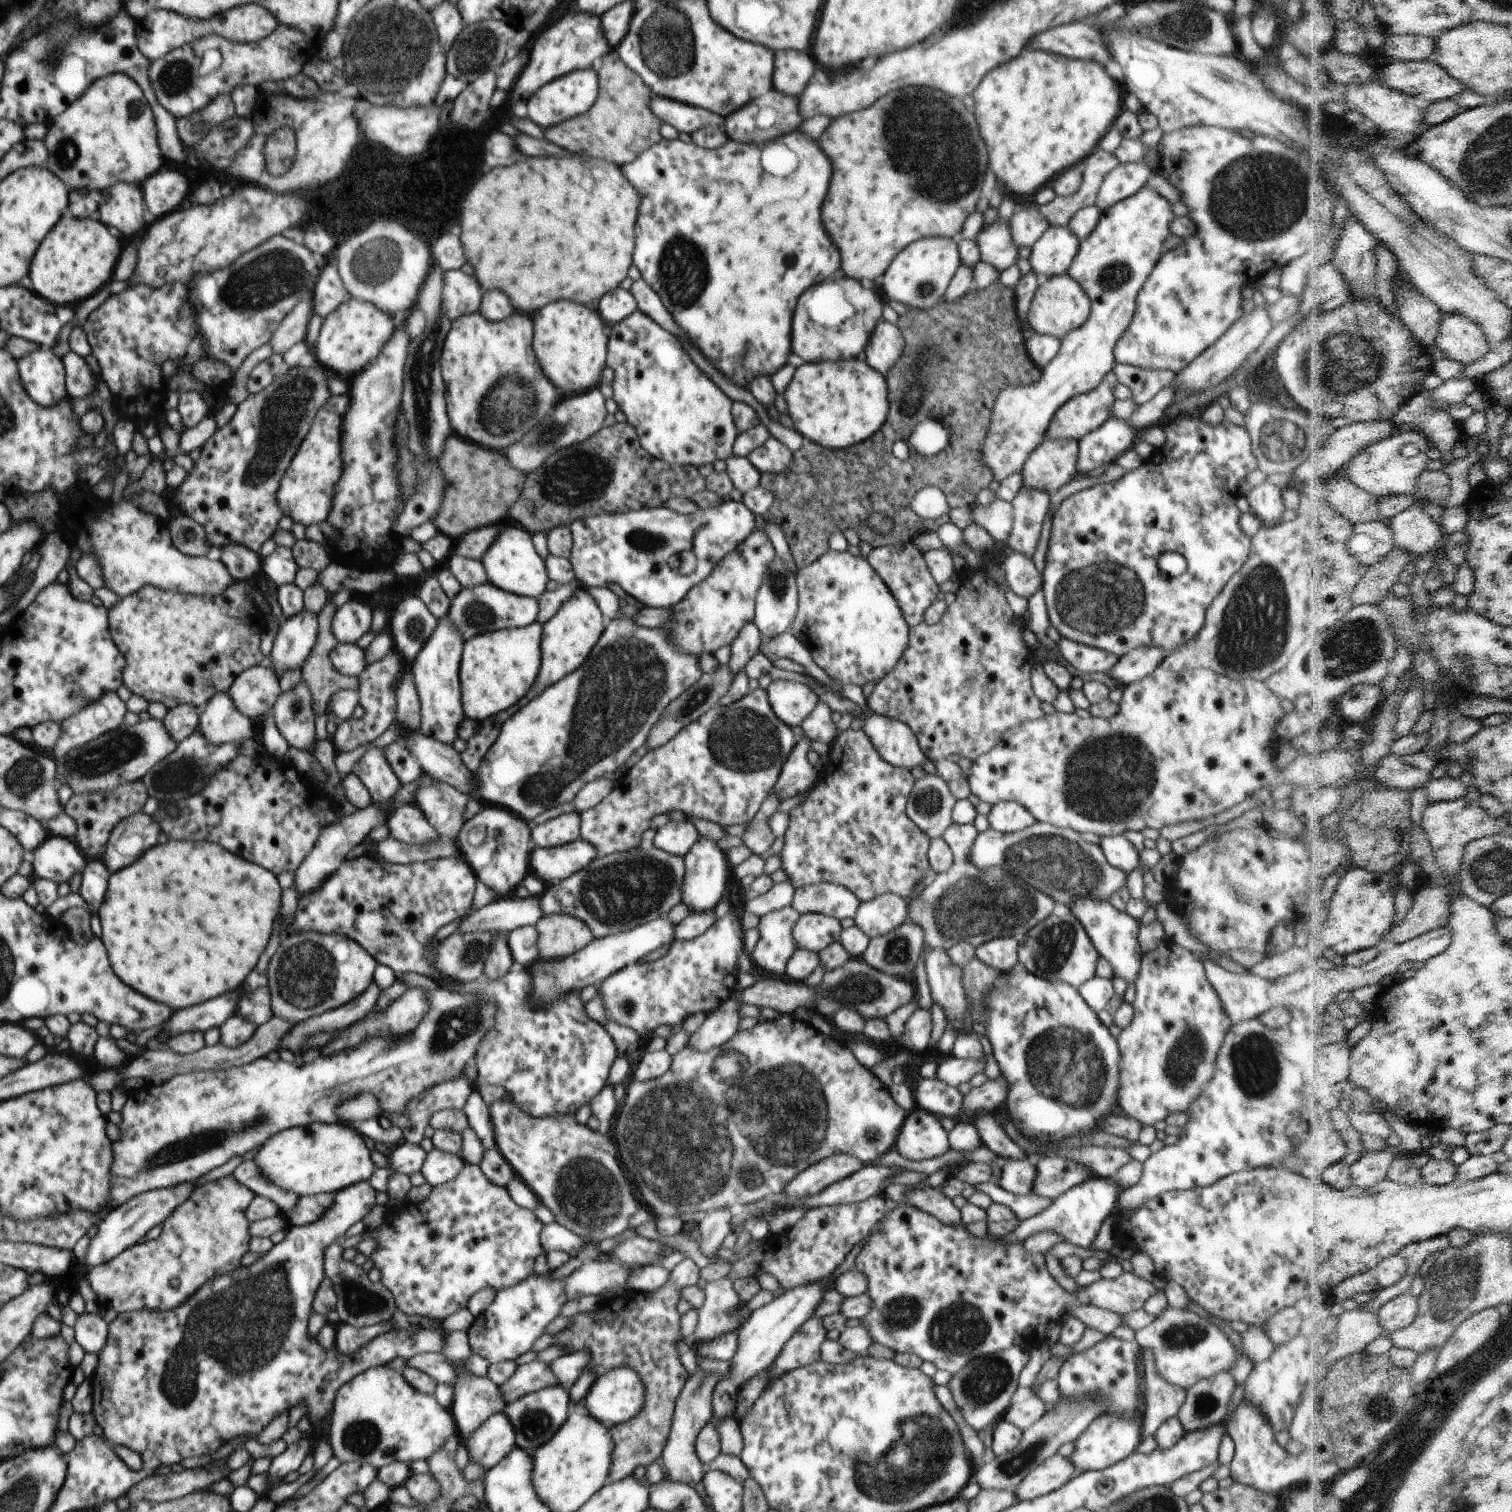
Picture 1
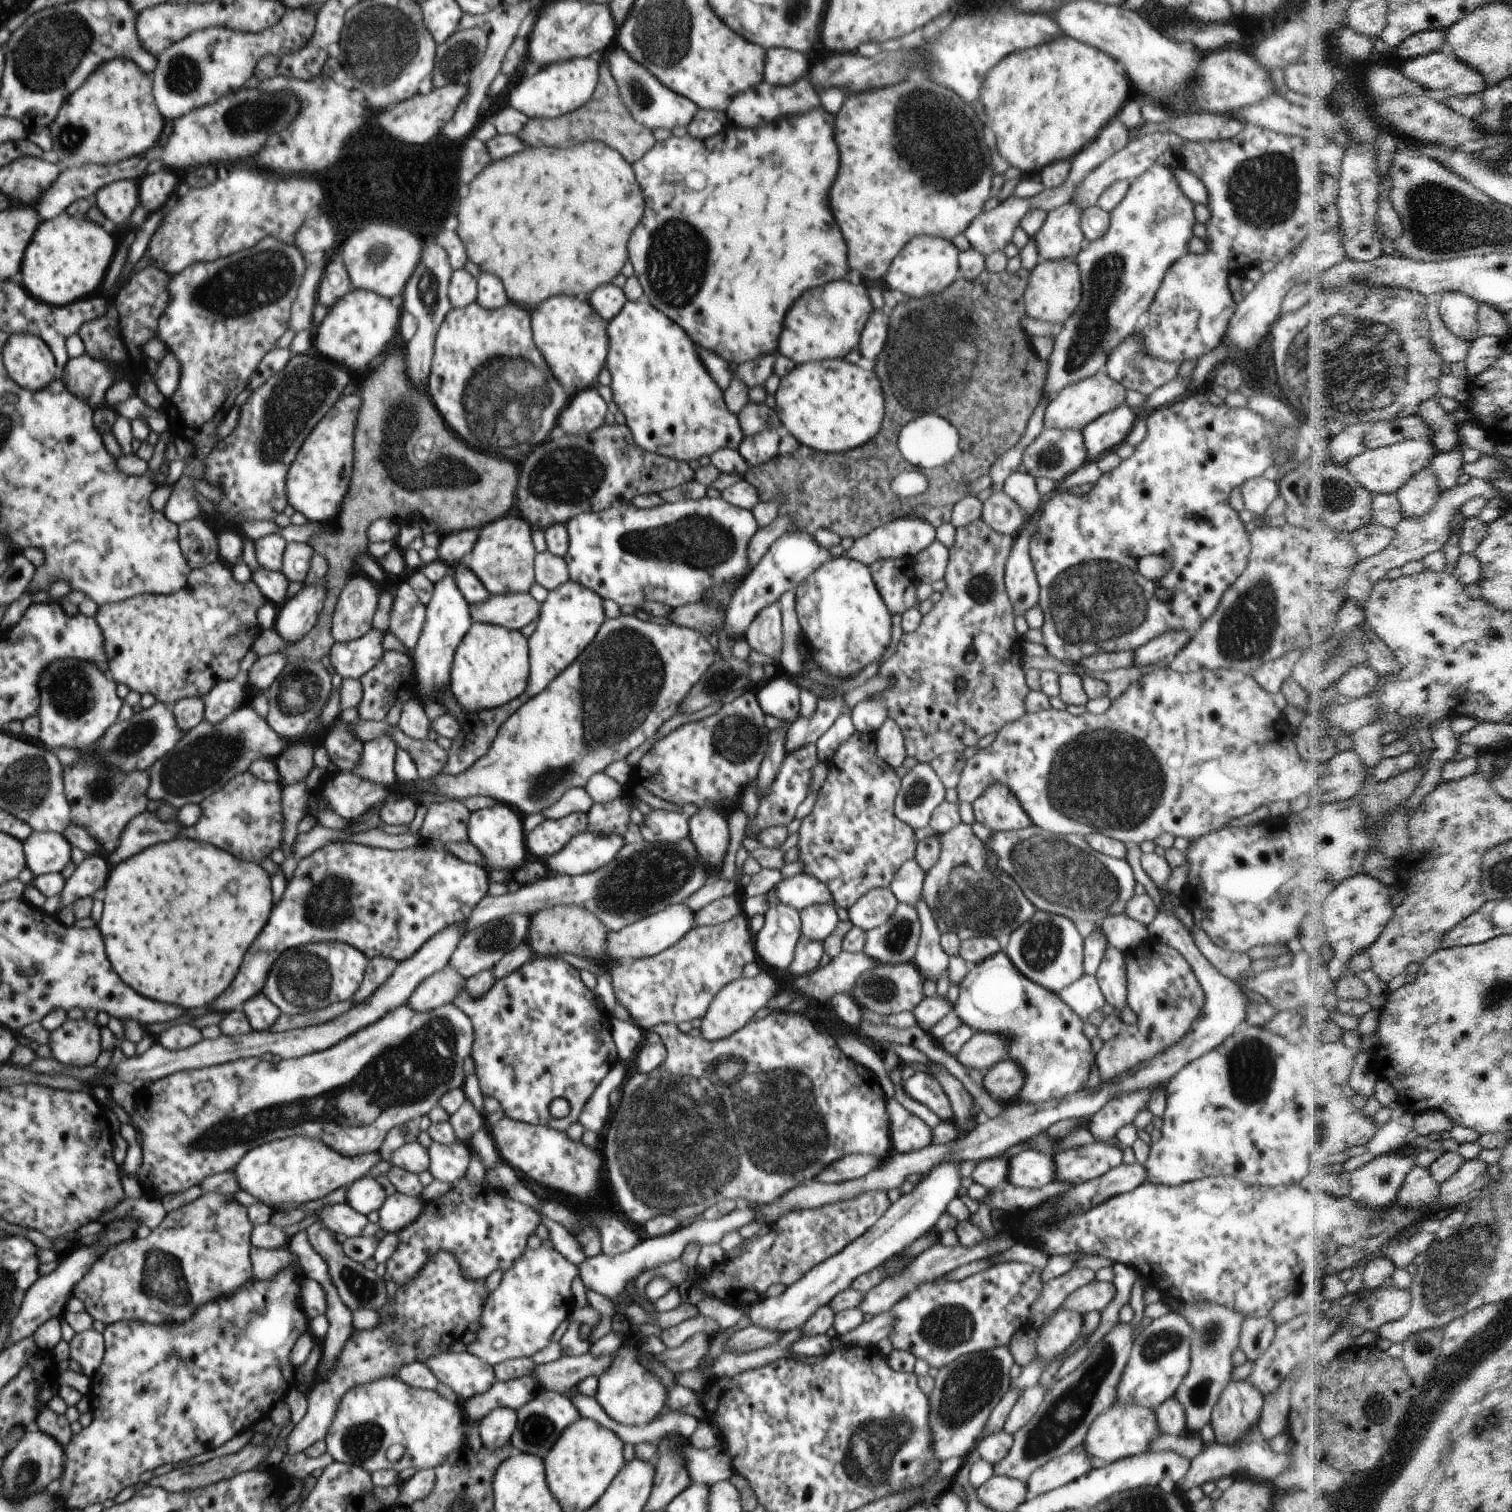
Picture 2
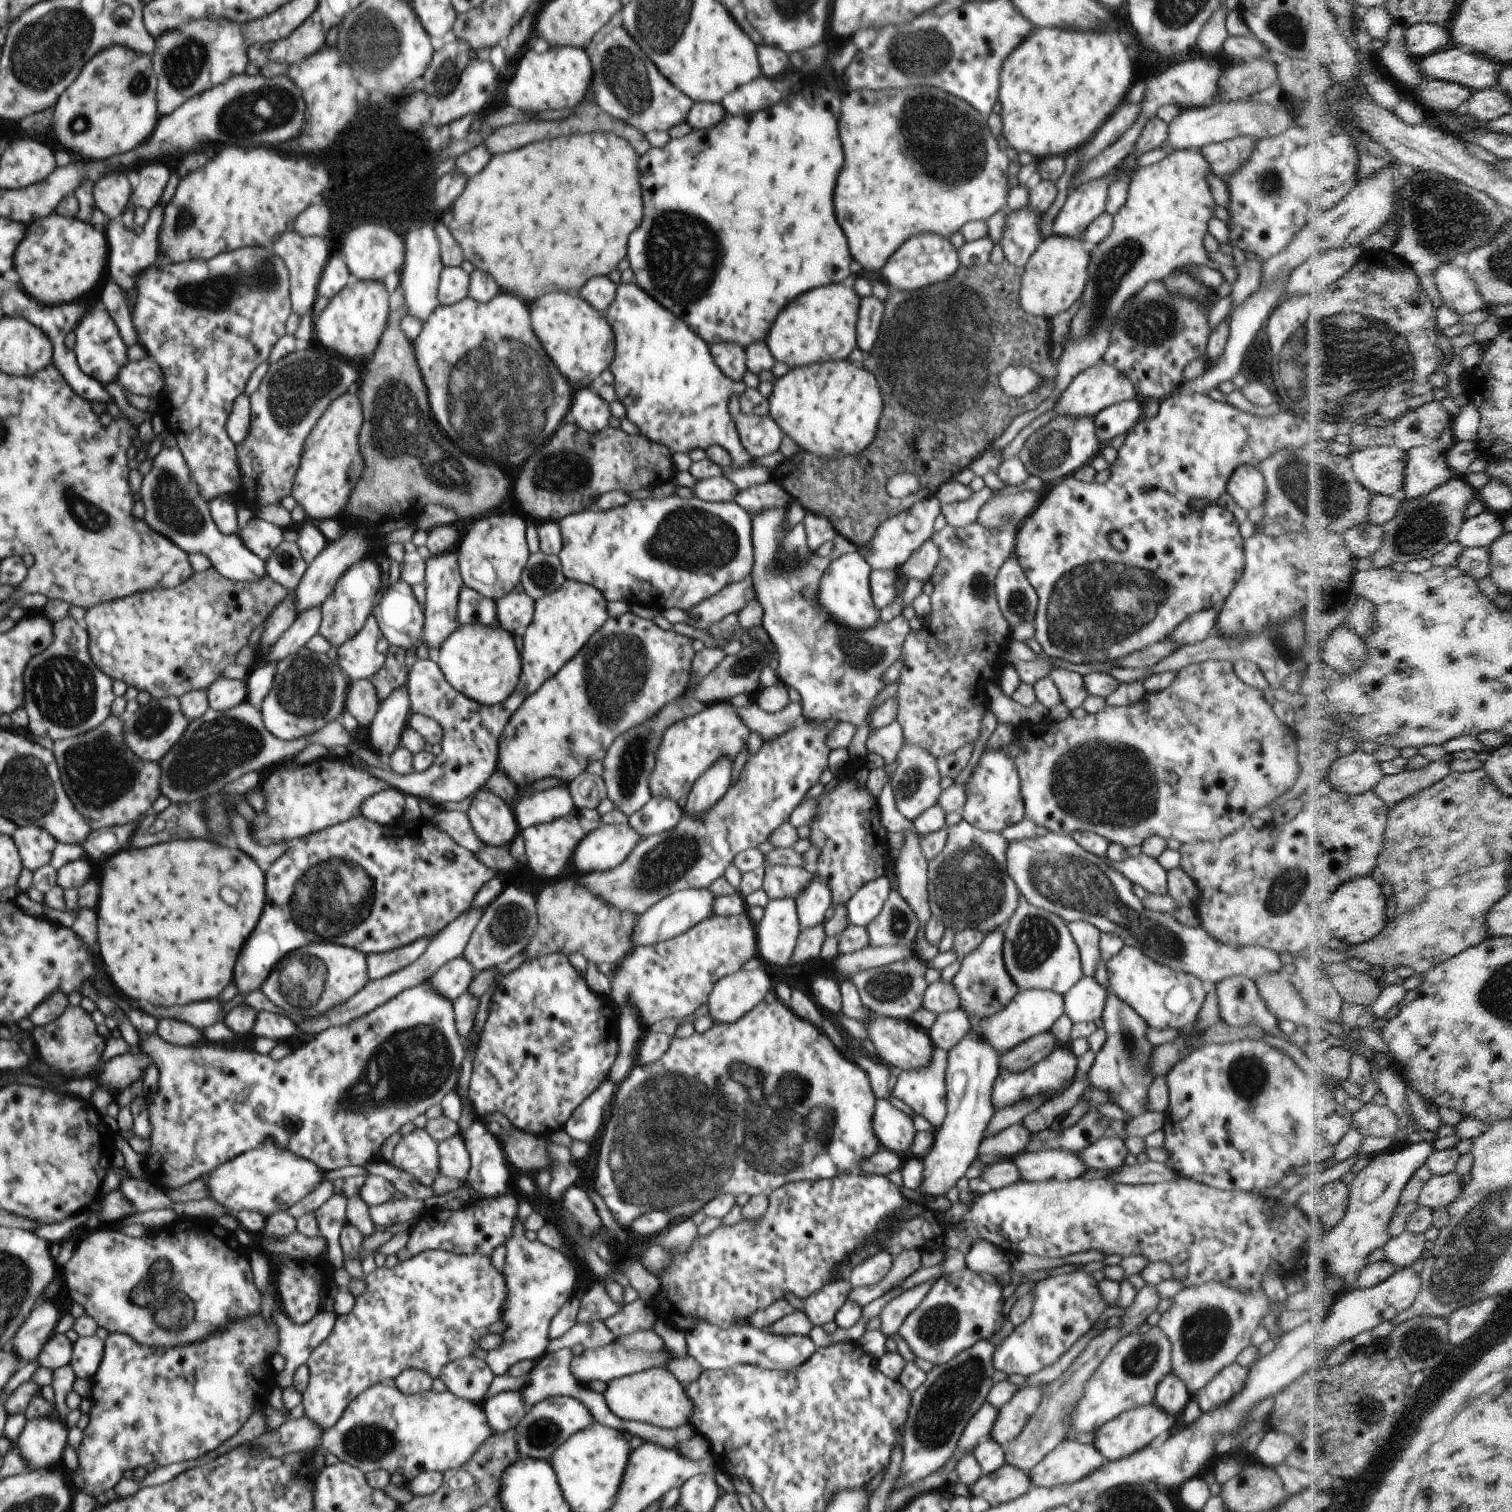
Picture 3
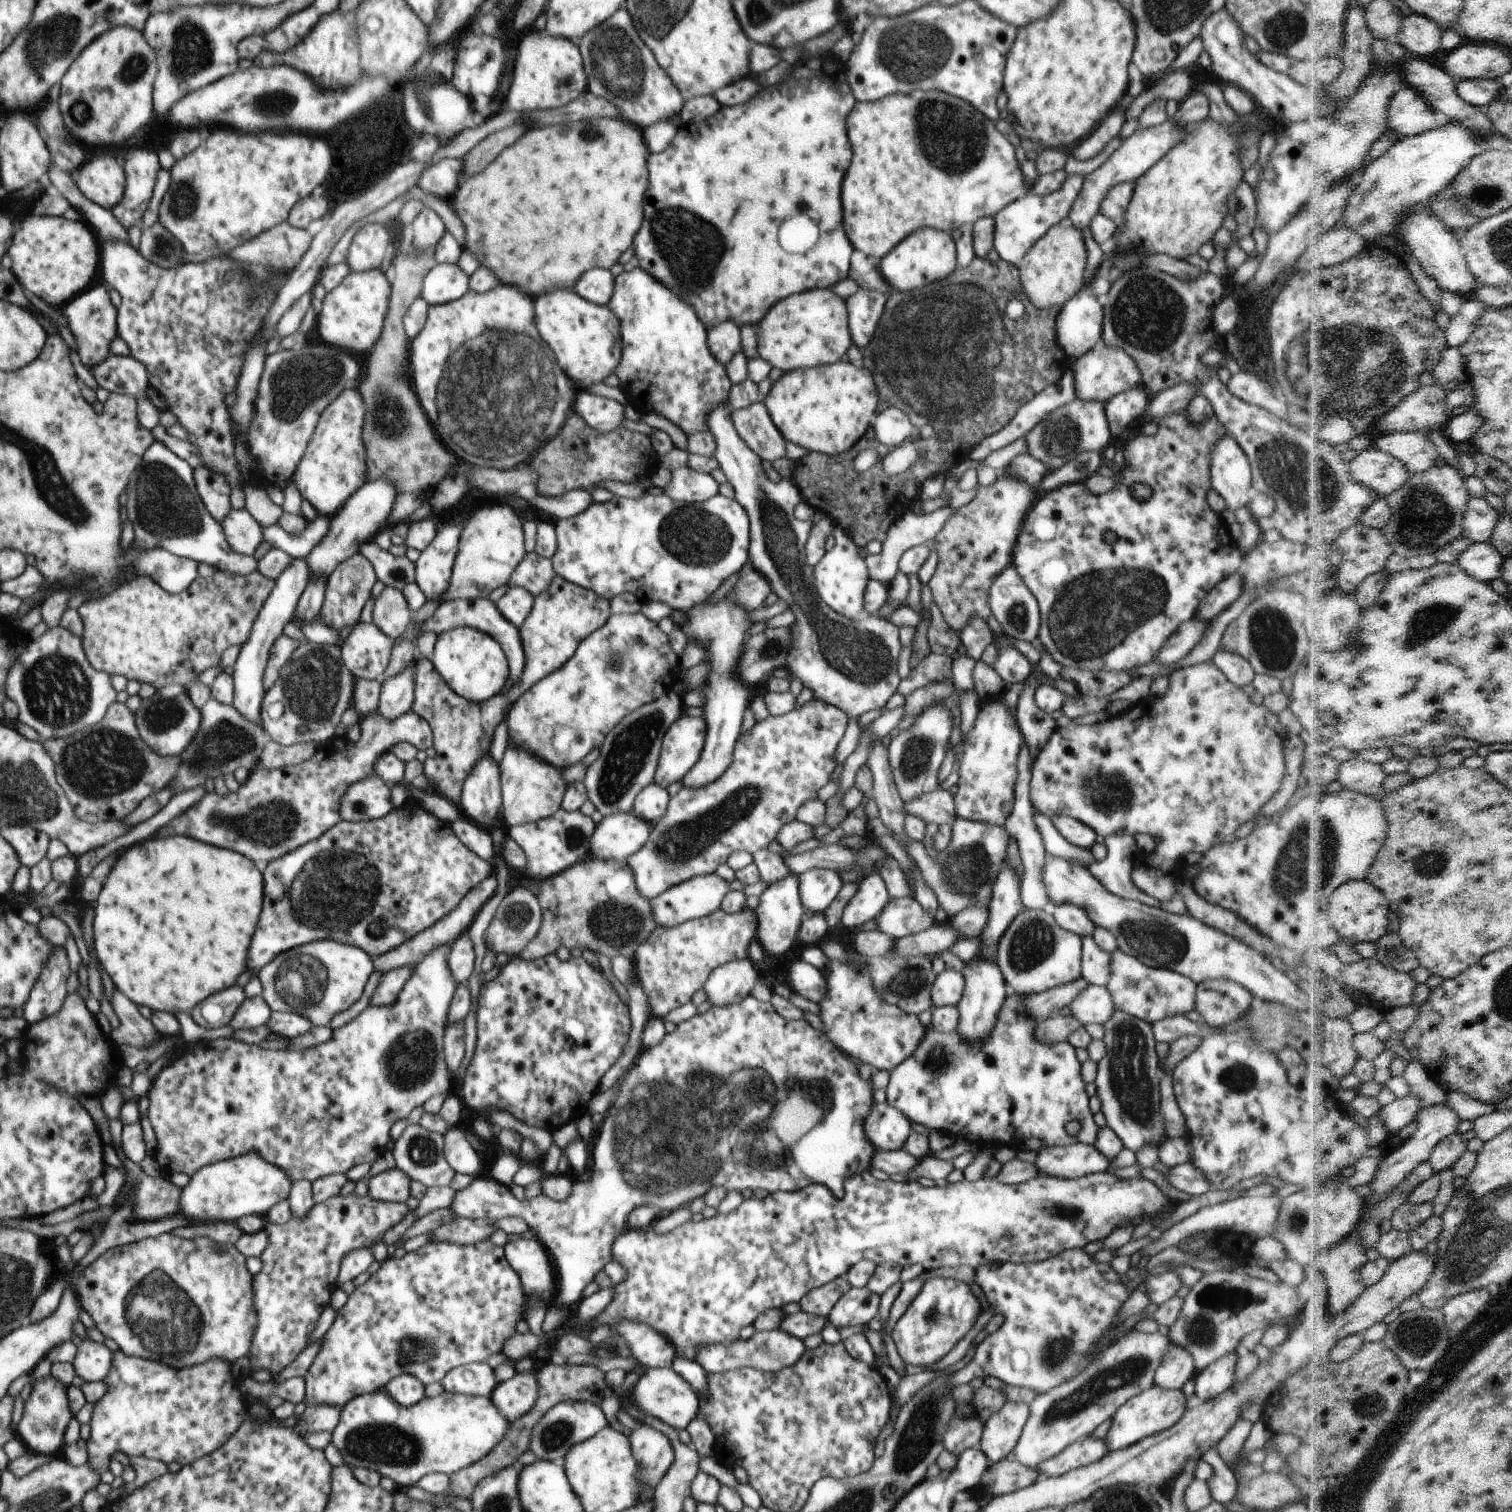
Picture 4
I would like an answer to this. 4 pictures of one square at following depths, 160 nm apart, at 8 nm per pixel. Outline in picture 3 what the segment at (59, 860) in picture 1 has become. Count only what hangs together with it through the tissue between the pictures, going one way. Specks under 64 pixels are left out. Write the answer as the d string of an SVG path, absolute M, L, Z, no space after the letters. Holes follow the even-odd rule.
M37 825L18 827L11 838L16 842L16 846L19 846L24 868L34 873L40 866L50 862L56 840L43 827Z

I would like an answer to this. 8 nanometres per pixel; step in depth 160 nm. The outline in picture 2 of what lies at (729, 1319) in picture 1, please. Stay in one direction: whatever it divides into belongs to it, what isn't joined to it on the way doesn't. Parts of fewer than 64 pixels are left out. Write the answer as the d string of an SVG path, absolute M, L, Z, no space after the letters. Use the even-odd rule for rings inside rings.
M695 1333L679 1348L667 1348L666 1352L655 1356L673 1373L674 1378L676 1373L698 1367L699 1361L710 1350L712 1336L708 1333Z

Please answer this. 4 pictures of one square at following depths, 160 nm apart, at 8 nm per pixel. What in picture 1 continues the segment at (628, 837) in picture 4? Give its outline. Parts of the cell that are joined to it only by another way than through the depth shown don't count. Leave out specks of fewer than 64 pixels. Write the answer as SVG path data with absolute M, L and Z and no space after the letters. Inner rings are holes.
M580 838L555 848L535 847L529 864L532 872L546 885L558 885L562 880L584 870L598 857L596 848Z

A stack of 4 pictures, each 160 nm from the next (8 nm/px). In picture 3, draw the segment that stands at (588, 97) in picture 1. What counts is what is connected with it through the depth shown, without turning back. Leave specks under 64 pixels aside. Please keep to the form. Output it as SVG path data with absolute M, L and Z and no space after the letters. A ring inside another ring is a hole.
M550 46L538 54L524 52L522 66L518 62L516 74L506 88L509 108L538 113L543 116L559 115L574 110L586 98L592 83L592 64L584 49L572 46Z

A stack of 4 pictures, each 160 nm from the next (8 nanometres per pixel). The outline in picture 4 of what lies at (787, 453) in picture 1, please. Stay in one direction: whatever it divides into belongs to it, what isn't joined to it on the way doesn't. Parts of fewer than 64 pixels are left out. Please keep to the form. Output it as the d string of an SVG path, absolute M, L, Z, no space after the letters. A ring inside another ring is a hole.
M762 400L743 409L731 411L736 432L761 458L772 462L786 454L786 440L770 418Z

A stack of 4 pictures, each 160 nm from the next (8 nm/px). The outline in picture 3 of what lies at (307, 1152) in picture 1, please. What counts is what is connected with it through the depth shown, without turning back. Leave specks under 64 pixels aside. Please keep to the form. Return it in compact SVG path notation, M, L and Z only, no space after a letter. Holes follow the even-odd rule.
M266 1142L260 1148L244 1152L218 1166L205 1180L210 1198L227 1209L228 1214L235 1216L242 1210L250 1210L268 1218L276 1212L288 1211L304 1196L316 1190L316 1186L325 1180L324 1173L314 1162Z

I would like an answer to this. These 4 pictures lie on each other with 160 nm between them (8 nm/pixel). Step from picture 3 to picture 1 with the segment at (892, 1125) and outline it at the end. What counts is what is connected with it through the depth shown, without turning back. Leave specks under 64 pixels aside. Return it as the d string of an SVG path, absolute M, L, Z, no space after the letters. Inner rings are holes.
M916 1108L907 1114L894 1150L912 1161L942 1156L951 1150L947 1132L938 1117Z

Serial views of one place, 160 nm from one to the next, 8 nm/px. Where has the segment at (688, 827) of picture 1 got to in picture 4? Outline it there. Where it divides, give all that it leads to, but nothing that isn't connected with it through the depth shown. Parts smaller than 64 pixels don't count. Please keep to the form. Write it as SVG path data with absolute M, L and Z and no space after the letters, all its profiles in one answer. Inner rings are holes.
M654 782L636 795L632 812L653 826L666 814L669 798L668 791Z

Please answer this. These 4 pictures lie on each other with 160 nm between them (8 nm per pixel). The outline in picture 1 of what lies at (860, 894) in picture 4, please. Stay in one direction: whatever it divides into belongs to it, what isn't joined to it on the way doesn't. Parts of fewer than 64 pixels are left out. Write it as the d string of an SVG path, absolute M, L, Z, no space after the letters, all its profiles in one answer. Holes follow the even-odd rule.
M891 893L862 901L854 916L854 922L869 940L889 934L908 919L908 900Z

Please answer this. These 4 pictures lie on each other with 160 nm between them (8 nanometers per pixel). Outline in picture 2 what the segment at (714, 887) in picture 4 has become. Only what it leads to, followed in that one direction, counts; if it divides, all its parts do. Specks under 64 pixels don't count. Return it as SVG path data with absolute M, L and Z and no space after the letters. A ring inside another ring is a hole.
M678 903L668 906L668 908L653 916L641 919L635 924L626 926L623 930L608 932L605 943L608 962L623 962L624 960L652 957L667 950L695 927L693 914L694 912L690 911L687 905Z

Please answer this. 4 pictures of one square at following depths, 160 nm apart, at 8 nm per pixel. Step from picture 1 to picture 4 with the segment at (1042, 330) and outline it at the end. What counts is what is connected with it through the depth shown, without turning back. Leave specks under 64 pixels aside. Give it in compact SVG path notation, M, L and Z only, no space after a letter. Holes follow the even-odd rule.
M1060 222L1039 238L1023 258L1020 269L1021 288L1036 309L1062 308L1085 284L1086 245L1074 225Z

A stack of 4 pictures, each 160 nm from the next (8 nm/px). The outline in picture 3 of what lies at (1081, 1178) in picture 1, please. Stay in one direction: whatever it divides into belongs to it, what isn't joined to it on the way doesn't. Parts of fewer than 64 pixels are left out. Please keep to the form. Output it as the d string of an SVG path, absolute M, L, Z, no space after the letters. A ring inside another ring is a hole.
M1115 1134L1100 1138L1082 1152L1078 1151L1080 1160L1084 1160L1084 1166L1094 1170L1114 1170L1125 1163L1128 1154L1124 1140Z

